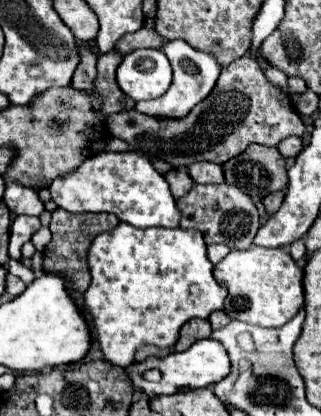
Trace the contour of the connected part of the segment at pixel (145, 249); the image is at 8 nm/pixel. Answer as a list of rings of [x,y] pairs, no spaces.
[[[120,222],[116,228],[102,232],[94,238],[88,252],[88,264],[92,284],[84,294],[86,308],[92,316],[100,348],[108,362],[114,366],[130,366],[134,352],[142,344],[154,344],[160,348],[174,346],[178,330],[192,318],[208,318],[220,310],[228,290],[214,280],[214,264],[206,256],[206,242],[196,230],[182,228],[134,228]]]

